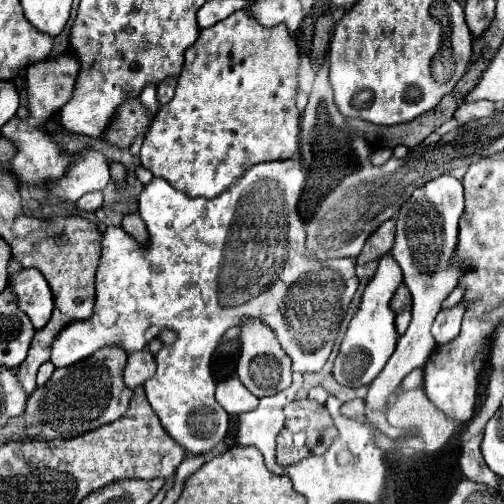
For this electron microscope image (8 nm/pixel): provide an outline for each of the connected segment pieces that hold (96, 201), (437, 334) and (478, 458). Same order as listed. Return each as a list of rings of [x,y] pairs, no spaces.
[[[96,191],[96,193],[86,193],[84,197],[78,199],[78,209],[80,211],[96,211],[100,205],[102,205],[102,193]]]
[[[460,301],[458,305],[450,307],[450,309],[442,309],[434,323],[432,323],[432,335],[436,339],[436,345],[444,345],[450,343],[452,339],[458,337],[460,333],[460,323],[464,317],[464,311],[468,307],[468,301]]]
[[[482,431],[472,437],[464,449],[462,449],[462,457],[460,457],[460,467],[466,479],[472,481],[480,481],[488,487],[498,487],[498,477],[488,469],[482,453],[480,453],[480,445],[482,445]]]

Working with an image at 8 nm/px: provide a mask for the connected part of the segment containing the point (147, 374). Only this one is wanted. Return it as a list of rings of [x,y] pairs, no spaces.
[[[140,349],[136,353],[128,355],[128,363],[124,369],[124,383],[134,389],[142,383],[146,383],[156,371],[156,361],[154,355],[148,349]]]

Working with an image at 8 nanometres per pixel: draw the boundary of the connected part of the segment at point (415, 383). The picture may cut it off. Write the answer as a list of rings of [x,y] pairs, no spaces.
[[[416,369],[416,371],[412,371],[412,373],[408,373],[406,377],[404,377],[404,381],[402,381],[402,389],[416,389],[416,387],[420,387],[420,381],[422,381],[422,371],[420,369]]]

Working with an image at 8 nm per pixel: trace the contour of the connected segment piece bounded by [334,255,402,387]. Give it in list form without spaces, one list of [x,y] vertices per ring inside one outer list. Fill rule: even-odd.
[[[390,255],[382,257],[374,277],[370,279],[370,283],[364,289],[362,303],[356,309],[356,313],[348,325],[340,353],[334,361],[334,379],[340,385],[346,385],[346,387],[370,385],[378,377],[378,373],[384,369],[388,357],[394,353],[396,341],[400,335],[396,333],[396,323],[394,323],[396,313],[390,307],[390,301],[400,285],[402,285],[400,267],[396,265],[396,261]]]

